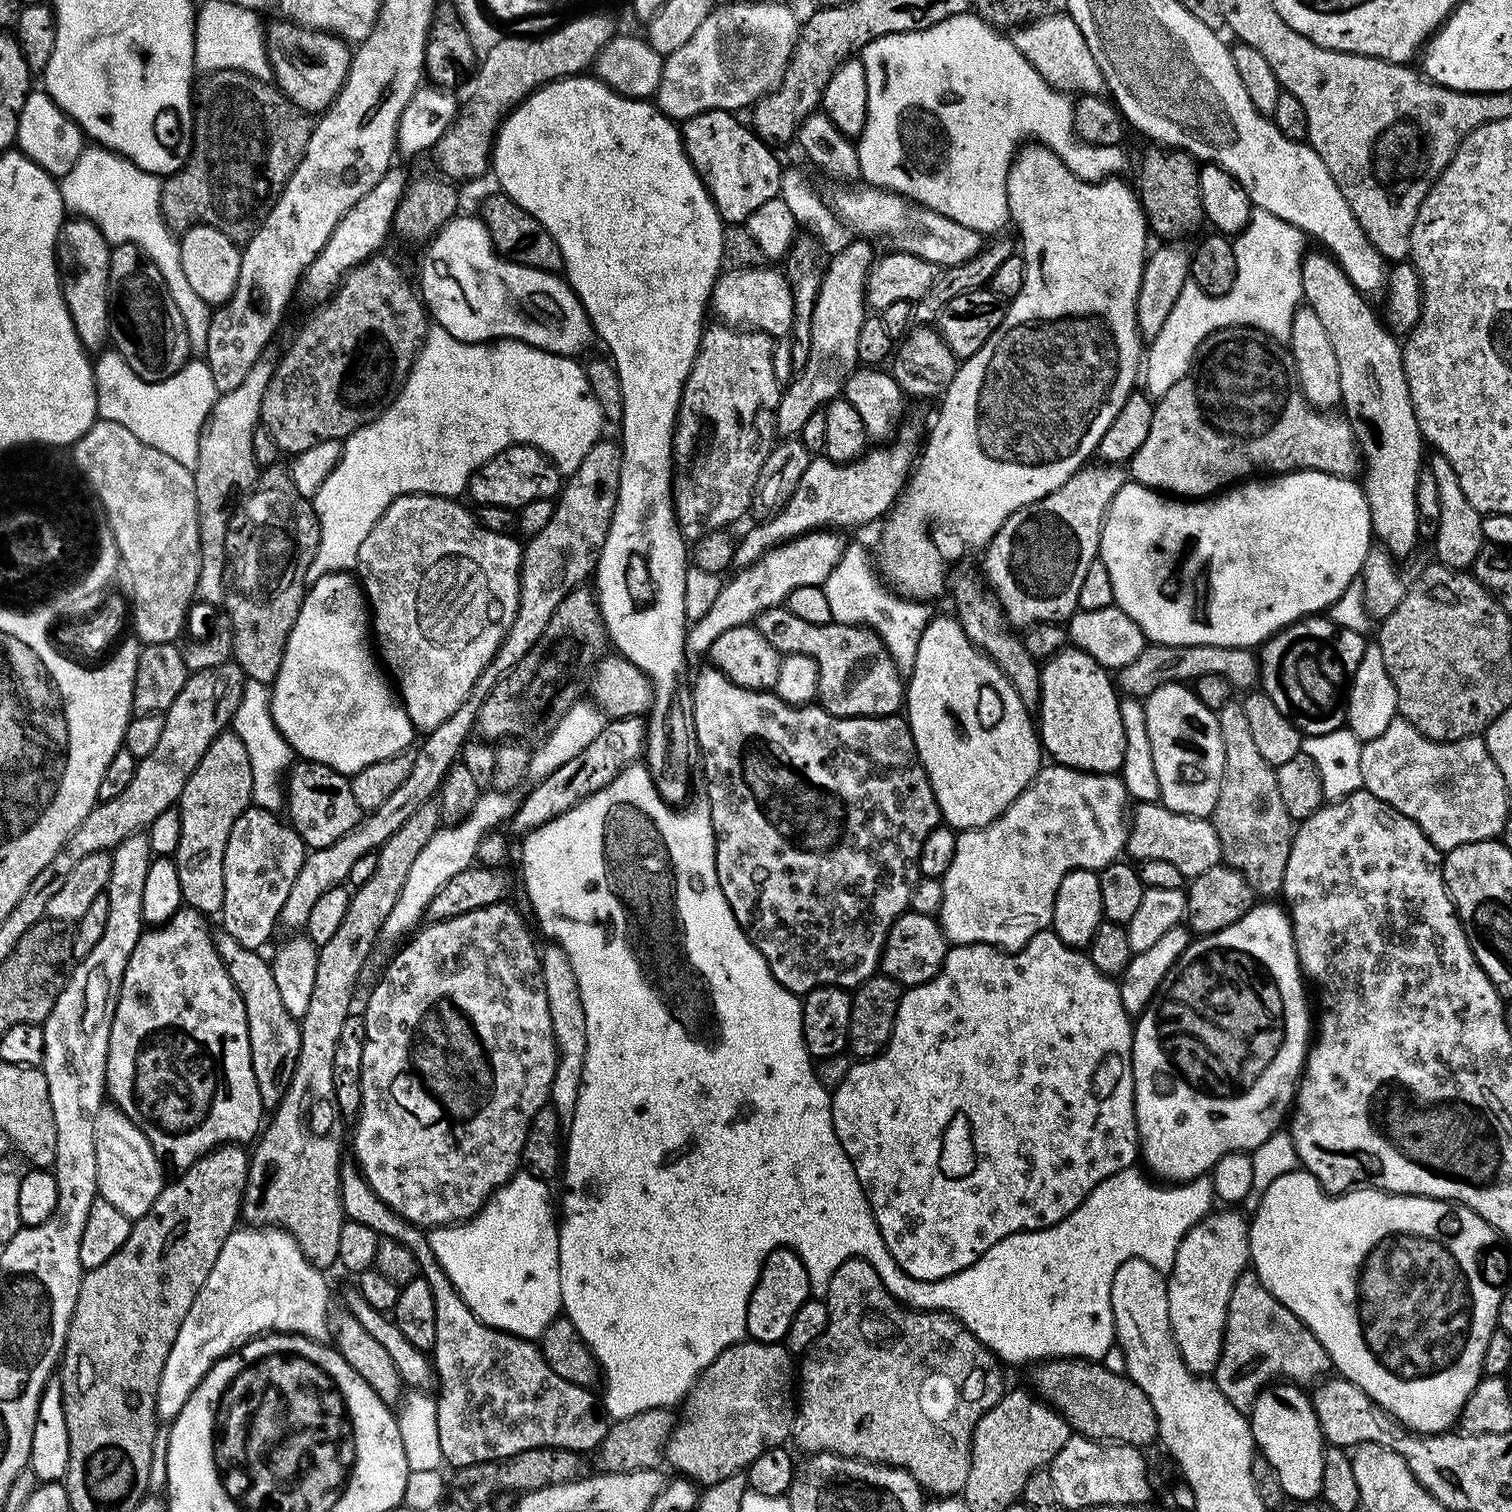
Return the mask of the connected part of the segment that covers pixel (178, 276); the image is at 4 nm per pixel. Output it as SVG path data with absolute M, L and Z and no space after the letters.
M88 146L81 152L78 162L74 162L70 174L59 177L58 183L65 209L73 217L93 223L110 245L136 244L152 259L174 297L174 306L178 306L178 310L185 314L209 311L209 304L198 298L198 293L186 279L186 273L182 270L180 241L164 221L160 205L161 177L142 170L109 148Z

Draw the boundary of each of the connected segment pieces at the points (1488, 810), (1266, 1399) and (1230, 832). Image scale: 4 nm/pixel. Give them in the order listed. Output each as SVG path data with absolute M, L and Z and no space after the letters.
M1397 718L1386 726L1386 730L1382 730L1382 734L1378 734L1378 738L1367 741L1361 747L1360 769L1363 787L1394 810L1406 814L1406 818L1413 820L1431 844L1444 854L1463 844L1497 839L1503 833L1504 823L1510 818L1506 778L1502 778L1498 762L1492 760L1483 735L1451 742L1428 740L1409 720Z
M1291 1382L1273 1383L1257 1394L1250 1419L1252 1422L1252 1437L1256 1440L1259 1455L1264 1456L1266 1462L1270 1462L1270 1466L1274 1466L1285 1497L1292 1500L1317 1499L1322 1492L1323 1458L1326 1441L1323 1434L1320 1433L1320 1423L1316 1417L1316 1411L1312 1409L1309 1393Z
M1236 710L1232 717L1221 715L1219 722L1224 739L1224 777L1210 823L1220 840L1223 863L1239 870L1250 882L1253 893L1260 895L1261 892L1264 895L1261 897L1272 898L1284 887L1294 821L1280 797L1276 768L1262 758L1246 714Z

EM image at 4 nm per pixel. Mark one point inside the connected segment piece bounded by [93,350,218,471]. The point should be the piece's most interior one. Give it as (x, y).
(168, 416)

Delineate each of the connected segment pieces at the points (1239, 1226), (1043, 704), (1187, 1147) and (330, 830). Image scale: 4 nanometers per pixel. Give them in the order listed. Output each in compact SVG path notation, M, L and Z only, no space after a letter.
M1216 1210L1194 1225L1181 1238L1173 1268L1166 1276L1172 1337L1184 1364L1197 1374L1212 1374L1216 1371L1224 1341L1230 1294L1250 1264L1250 1224L1239 1211L1236 1212Z
M1075 646L1065 647L1041 667L1038 739L1043 751L1047 755L1049 752L1055 763L1065 764L1068 768L1079 768L1082 772L1119 773L1124 764L1126 738L1122 730L1121 697L1113 677L1111 680L1108 676L1111 676L1109 669L1102 667L1097 660L1090 658L1090 654Z
M1260 902L1253 906L1248 913L1245 914L1242 918L1238 918L1238 922L1234 922L1230 926L1226 926L1220 932L1214 932L1211 936L1203 937L1200 949L1192 956L1192 961L1189 964L1181 963L1179 965L1178 971L1180 973L1173 975L1171 979L1167 981L1156 993L1153 999L1149 1002L1147 1008L1140 1013L1138 1019L1134 1024L1134 1031L1132 1033L1132 1077L1136 1085L1134 1086L1134 1102L1136 1103L1136 1131L1138 1133L1138 1152L1142 1157L1142 1160L1145 1160L1146 1163L1152 1167L1153 1172L1161 1177L1158 1177L1161 1181L1164 1182L1187 1182L1192 1181L1197 1178L1203 1177L1205 1174L1211 1173L1215 1164L1219 1162L1224 1155L1229 1155L1231 1152L1242 1152L1251 1154L1255 1151L1256 1148L1262 1146L1272 1135L1276 1132L1281 1131L1282 1123L1286 1120L1286 1117L1289 1115L1290 1109L1293 1107L1295 1098L1296 1098L1296 1089L1298 1087L1298 1081L1304 1070L1304 1061L1308 1058L1308 1050L1310 1047L1310 1033L1314 1028L1314 1016L1308 1013L1308 996L1304 993L1304 984L1306 988L1306 980L1303 975L1297 974L1300 972L1300 960L1296 957L1296 952L1288 952L1290 946L1296 946L1296 940L1292 936L1292 921L1285 909L1280 908L1276 902Z
M303 758L297 759L287 773L286 808L287 804L287 819L312 850L337 842L362 816L361 809L354 802L351 779L345 773Z

